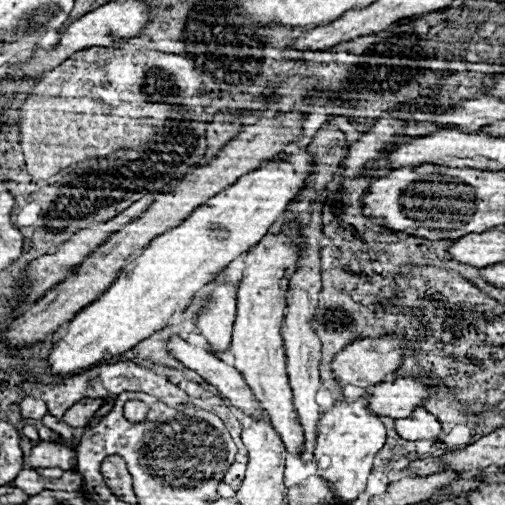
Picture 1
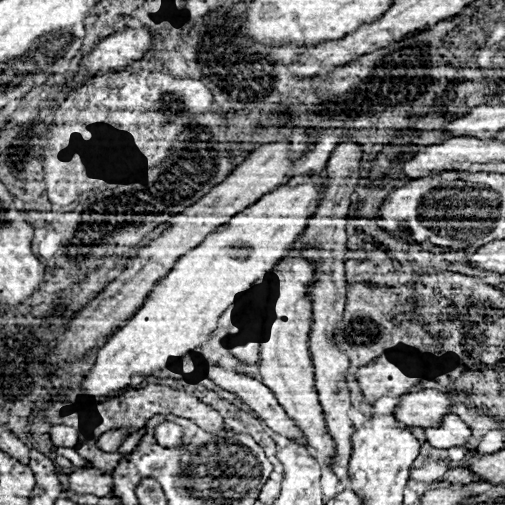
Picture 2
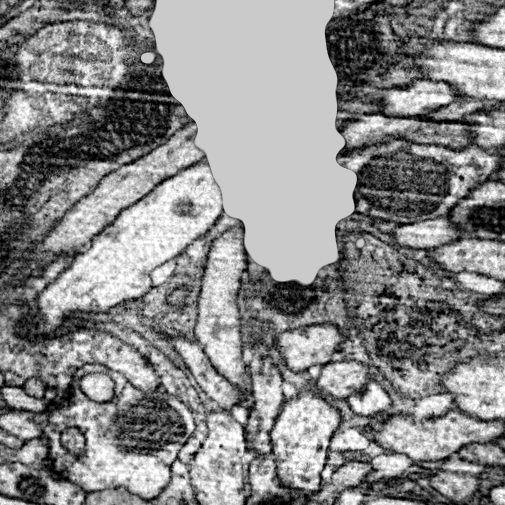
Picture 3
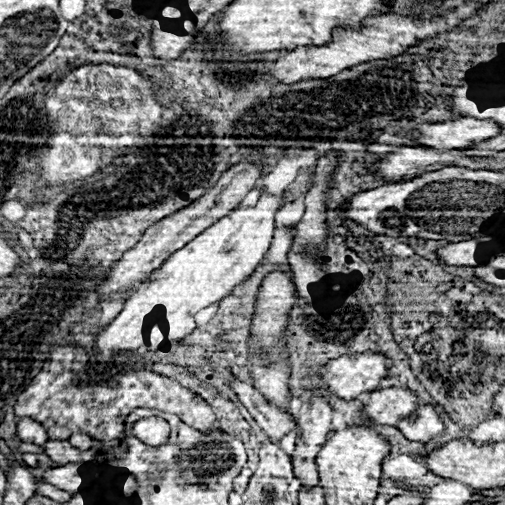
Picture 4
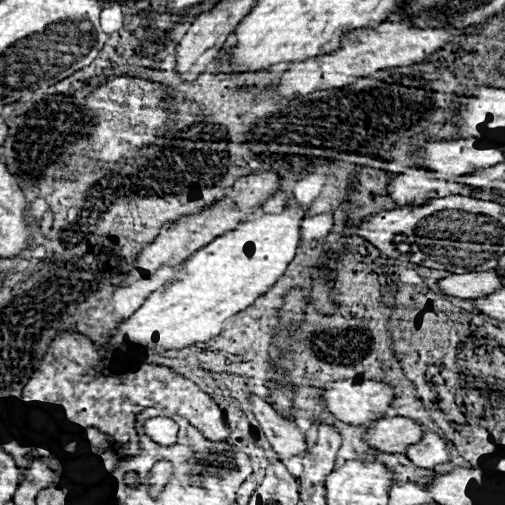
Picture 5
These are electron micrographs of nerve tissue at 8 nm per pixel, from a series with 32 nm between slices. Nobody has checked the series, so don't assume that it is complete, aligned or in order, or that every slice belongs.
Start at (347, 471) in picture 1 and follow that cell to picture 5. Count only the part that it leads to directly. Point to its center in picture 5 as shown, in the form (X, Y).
(356, 495)

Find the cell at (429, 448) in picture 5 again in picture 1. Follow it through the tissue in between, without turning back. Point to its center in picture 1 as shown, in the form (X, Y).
(421, 426)

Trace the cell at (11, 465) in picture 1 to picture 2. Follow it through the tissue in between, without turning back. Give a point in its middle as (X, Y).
(48, 491)

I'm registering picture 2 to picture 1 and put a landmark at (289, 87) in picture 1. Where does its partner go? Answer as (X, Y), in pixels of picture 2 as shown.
(305, 103)

